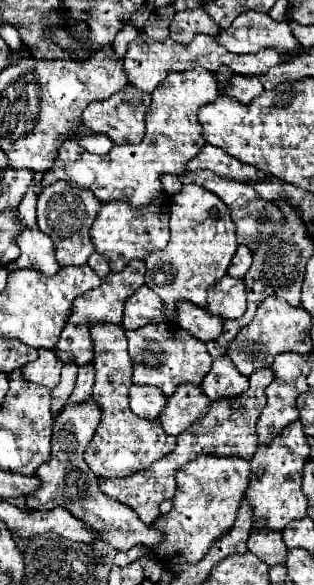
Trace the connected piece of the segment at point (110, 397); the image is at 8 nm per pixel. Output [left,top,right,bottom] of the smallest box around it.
[85,322,175,478]

